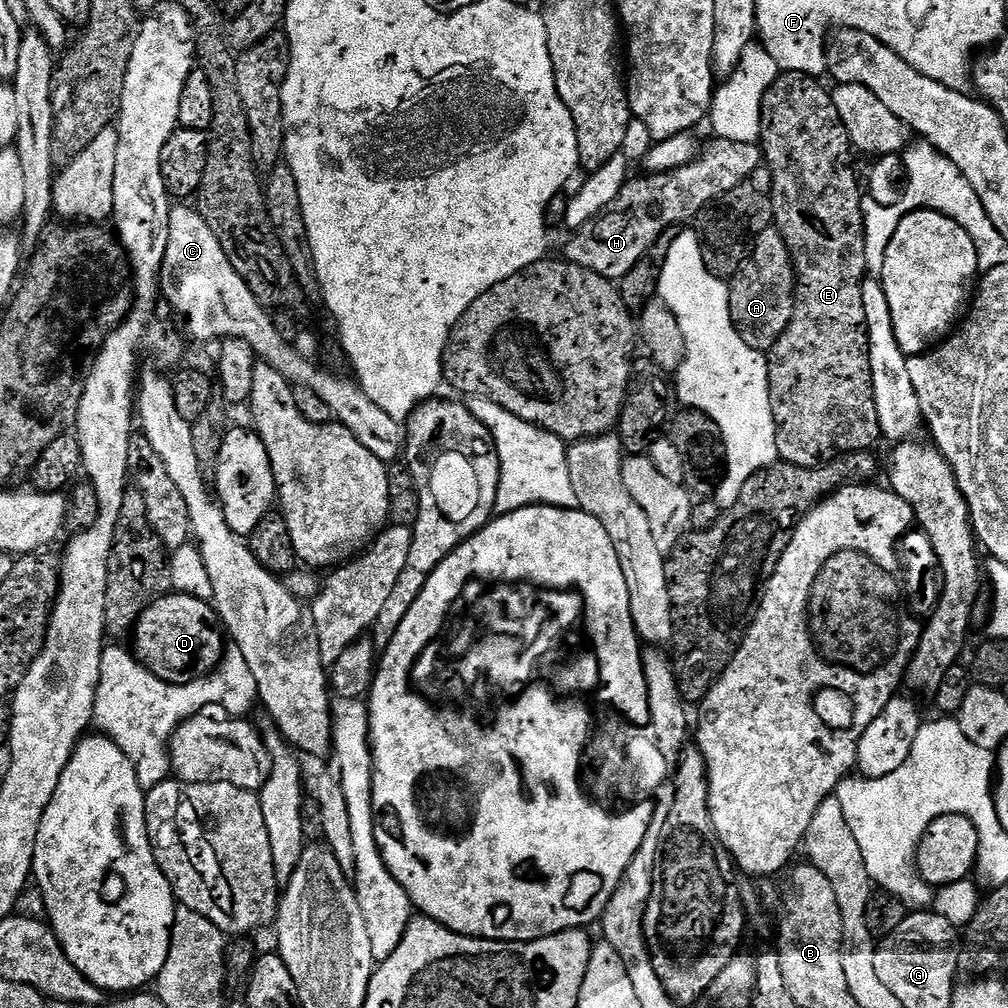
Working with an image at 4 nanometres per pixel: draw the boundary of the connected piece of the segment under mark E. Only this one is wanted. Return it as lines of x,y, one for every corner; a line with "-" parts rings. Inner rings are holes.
785,72
777,76
776,81
766,90
762,98
760,111
760,139
762,156
767,168
772,171
773,188
770,195
772,201
772,218
774,226
782,234
792,259
792,268
796,272
796,301
790,318
790,326
778,338
768,357
768,389
770,390
770,406
776,423
776,445
780,460
785,464
802,466
803,468
816,468
819,464
830,462
835,456
847,452
867,452
873,447
875,440
881,439
880,423
874,402
874,386
872,385
872,371
868,357
868,328
865,326
866,310
862,306
862,290
868,268
868,244
864,241
864,208
860,205
862,188
856,185
856,172
852,169
852,156
854,149
848,140
846,130
842,126
842,118
834,110
832,96
829,89
820,85
821,81
814,76
804,73

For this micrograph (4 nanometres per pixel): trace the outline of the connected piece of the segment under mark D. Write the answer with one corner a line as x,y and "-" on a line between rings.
173,590
168,594
169,596
157,595
135,621
134,656
166,683
190,683
195,676
207,676
208,673
216,671
225,652
226,640
218,627
218,617
209,601

